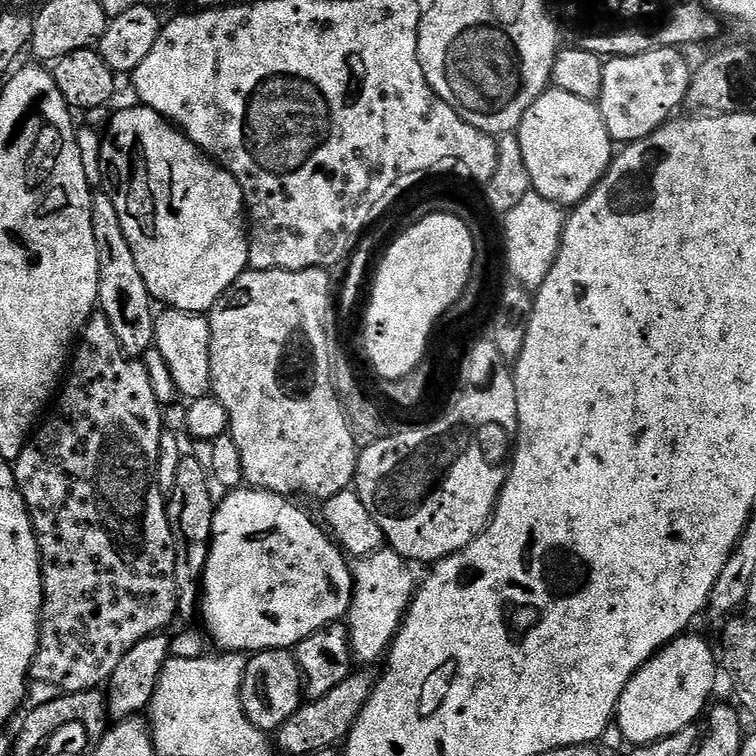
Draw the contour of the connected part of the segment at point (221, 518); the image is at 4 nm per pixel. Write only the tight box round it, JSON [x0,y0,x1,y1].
[202,490,352,654]

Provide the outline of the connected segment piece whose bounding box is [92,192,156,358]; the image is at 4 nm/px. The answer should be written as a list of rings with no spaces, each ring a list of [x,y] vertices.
[[[108,193],[93,195],[92,221],[94,238],[98,247],[100,298],[99,311],[110,322],[122,350],[133,358],[143,357],[144,352],[153,347],[156,338],[156,316],[152,312],[154,299],[148,293],[142,274],[138,274],[138,264],[133,251],[122,234],[115,199]]]

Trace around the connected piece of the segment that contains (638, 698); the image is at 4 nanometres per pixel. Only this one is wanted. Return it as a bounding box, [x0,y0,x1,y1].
[614,634,718,745]

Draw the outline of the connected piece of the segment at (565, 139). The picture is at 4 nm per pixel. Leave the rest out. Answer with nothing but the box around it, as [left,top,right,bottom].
[518,90,614,206]

